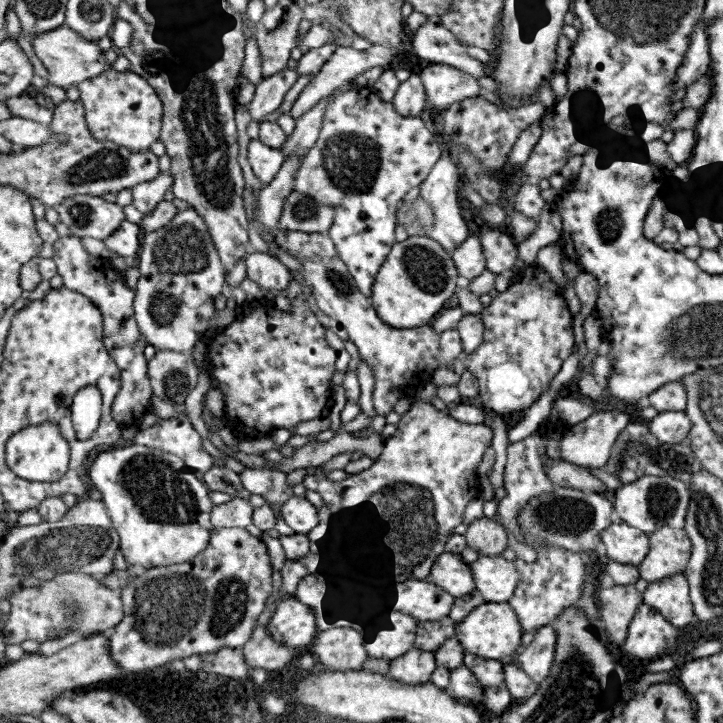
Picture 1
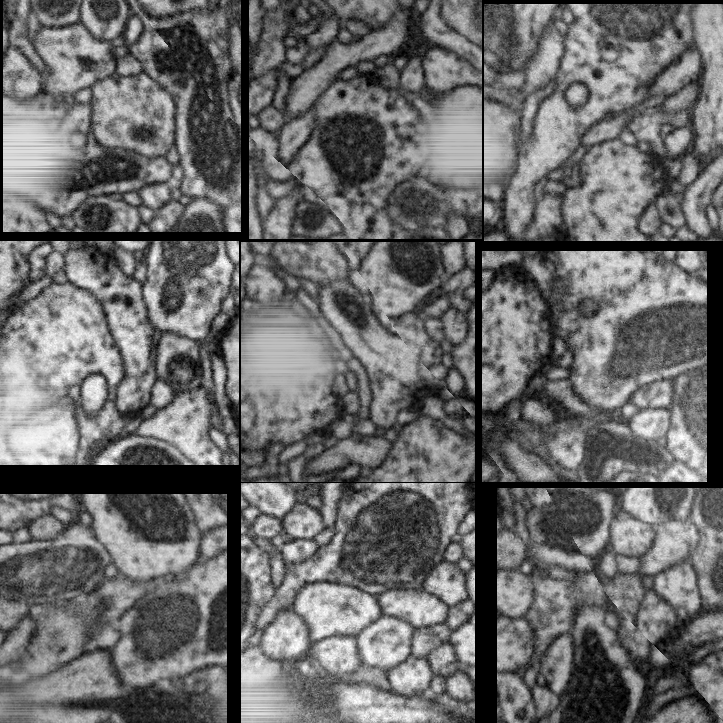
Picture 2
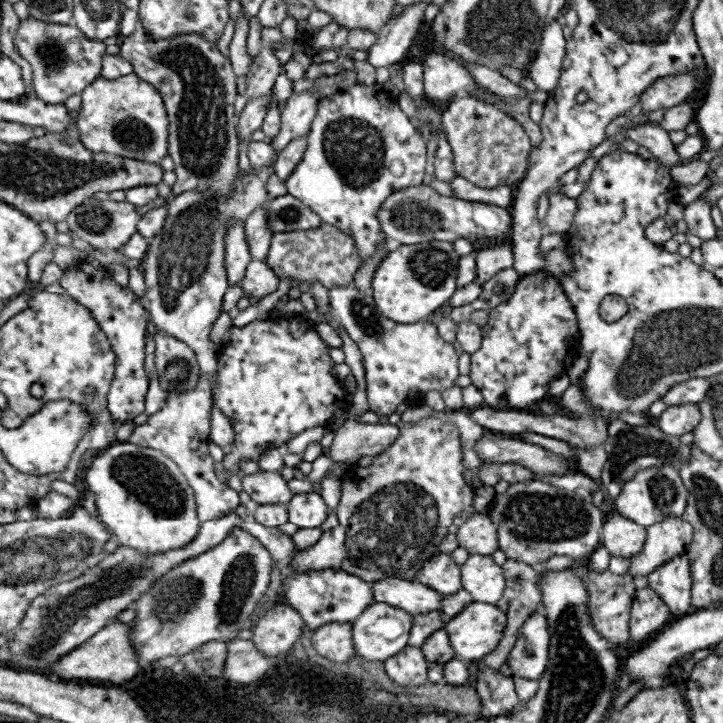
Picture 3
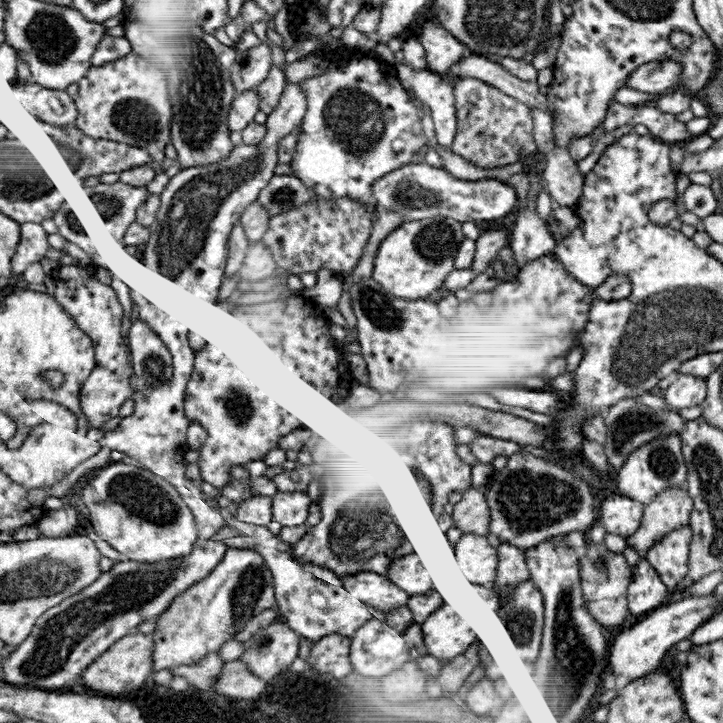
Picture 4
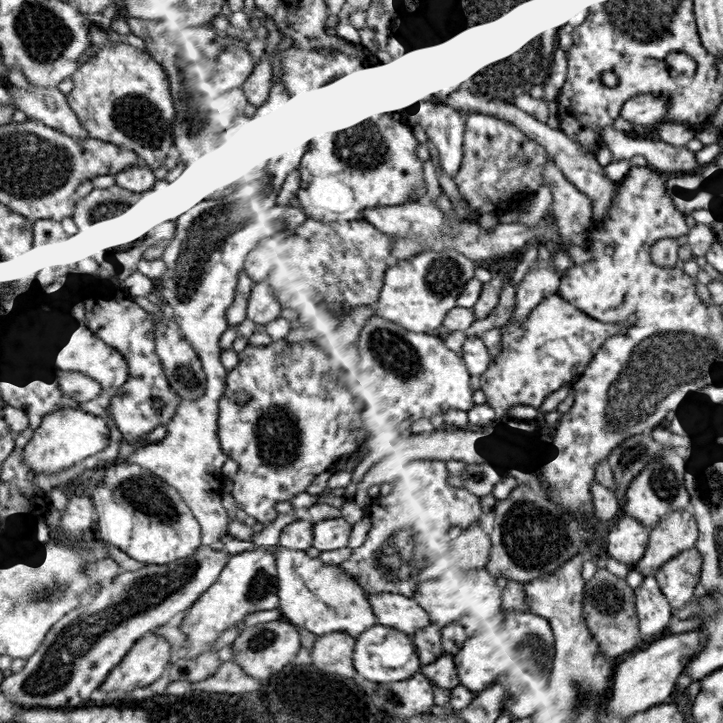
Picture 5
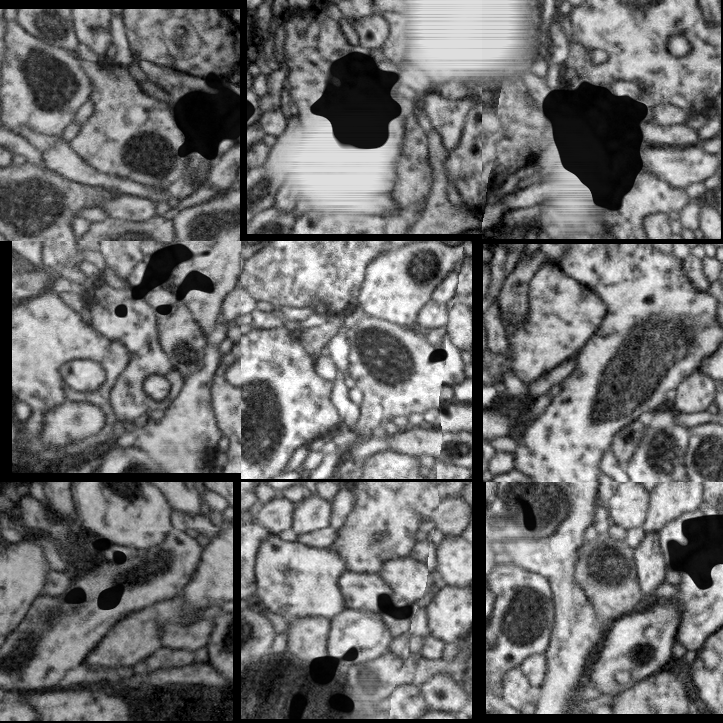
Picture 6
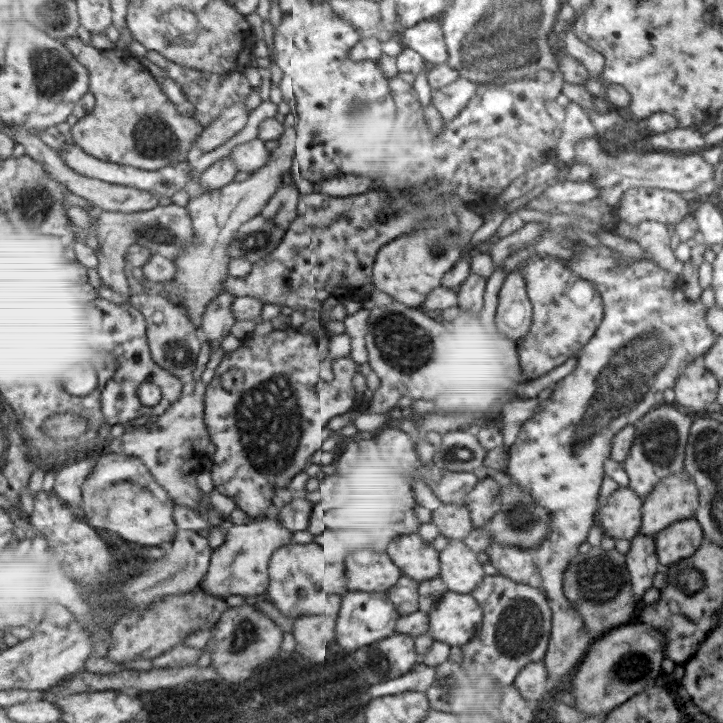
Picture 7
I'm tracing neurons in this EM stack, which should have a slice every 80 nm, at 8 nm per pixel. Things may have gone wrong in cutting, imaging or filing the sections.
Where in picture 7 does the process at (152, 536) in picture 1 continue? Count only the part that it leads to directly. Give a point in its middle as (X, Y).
(122, 496)

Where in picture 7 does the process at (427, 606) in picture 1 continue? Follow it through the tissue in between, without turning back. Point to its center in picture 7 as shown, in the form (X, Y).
(368, 571)

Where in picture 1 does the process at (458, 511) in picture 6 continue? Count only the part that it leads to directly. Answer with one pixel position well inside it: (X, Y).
(488, 538)

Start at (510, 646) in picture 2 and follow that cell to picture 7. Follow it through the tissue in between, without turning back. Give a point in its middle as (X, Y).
(459, 616)

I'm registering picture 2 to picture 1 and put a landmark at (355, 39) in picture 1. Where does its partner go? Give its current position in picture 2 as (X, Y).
(355, 27)

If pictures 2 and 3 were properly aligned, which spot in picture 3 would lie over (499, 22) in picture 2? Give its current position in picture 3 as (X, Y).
(505, 28)

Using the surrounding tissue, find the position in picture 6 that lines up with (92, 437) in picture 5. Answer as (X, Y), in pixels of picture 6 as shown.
(93, 424)

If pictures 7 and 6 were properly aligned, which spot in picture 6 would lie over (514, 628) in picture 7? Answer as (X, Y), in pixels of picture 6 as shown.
(520, 616)

